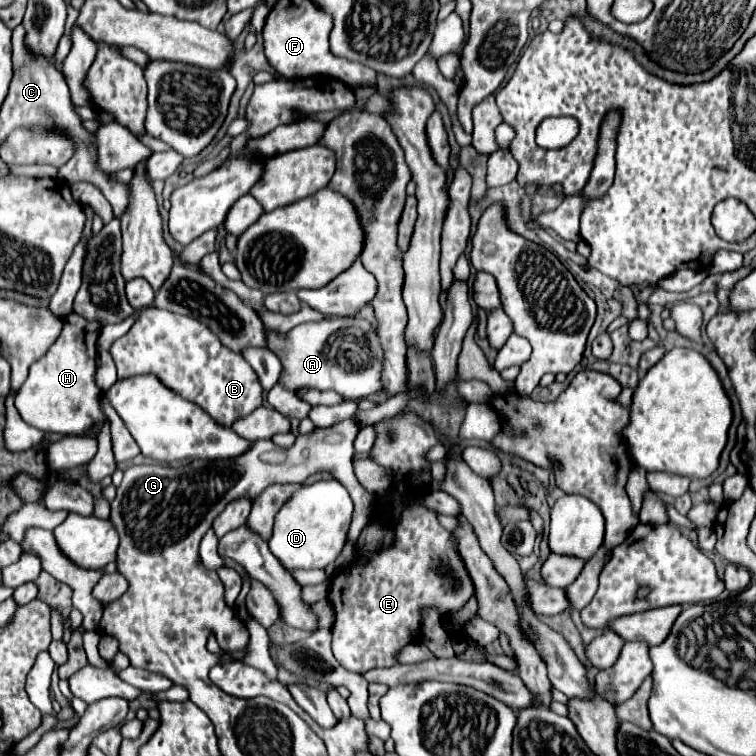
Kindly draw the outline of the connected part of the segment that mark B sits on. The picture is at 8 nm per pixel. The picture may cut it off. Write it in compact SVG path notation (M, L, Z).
M159 308L147 310L133 328L111 346L109 352L117 364L119 380L151 372L153 376L159 376L167 388L179 392L185 400L199 404L199 408L209 416L215 416L221 424L227 424L227 428L261 406L263 388L253 368L241 354L223 346L219 338L195 318Z

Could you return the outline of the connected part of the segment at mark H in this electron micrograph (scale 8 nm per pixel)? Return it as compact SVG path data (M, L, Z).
M71 312L63 318L63 332L51 344L43 358L39 358L29 368L29 376L25 384L19 388L15 396L15 406L21 418L43 430L43 432L59 432L59 434L85 434L91 424L105 422L105 414L101 412L99 400L101 390L95 384L95 362L97 362L97 338L101 332L101 324L83 320L83 316Z

